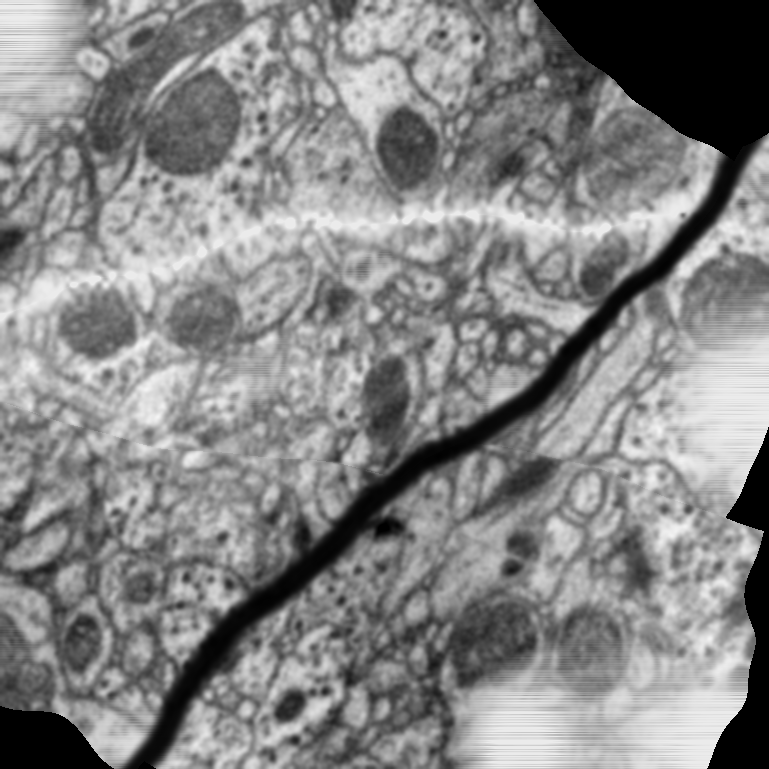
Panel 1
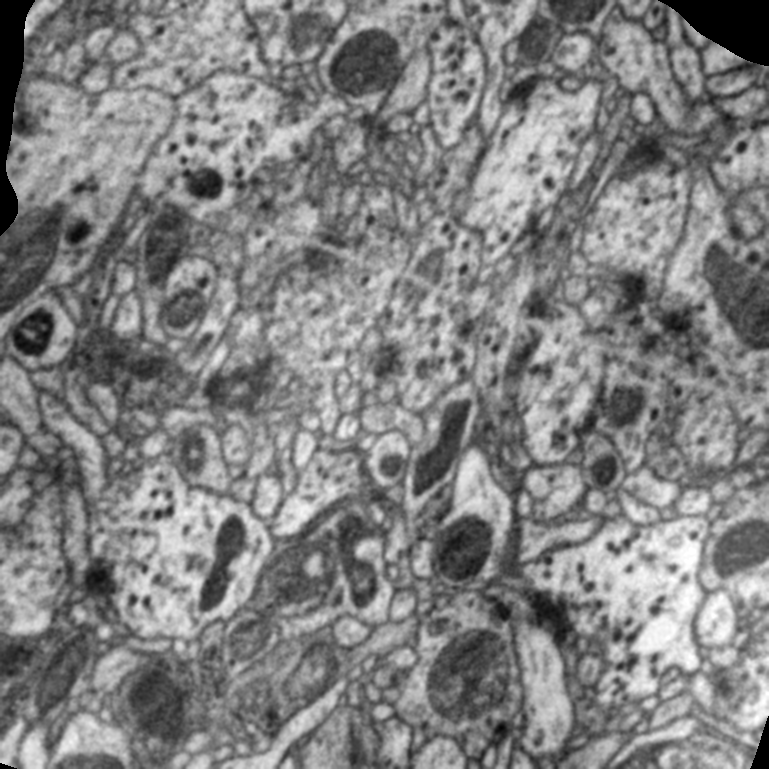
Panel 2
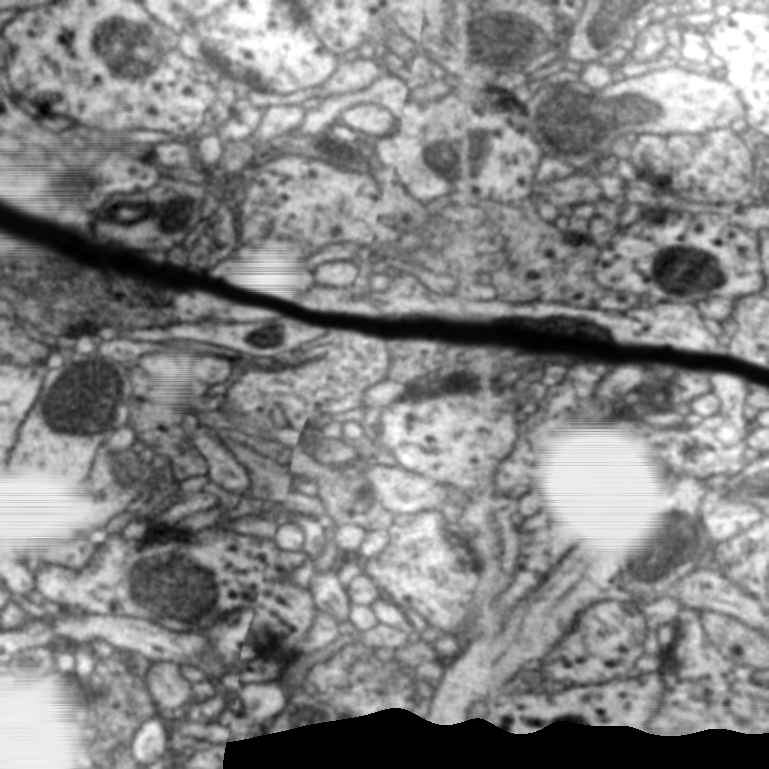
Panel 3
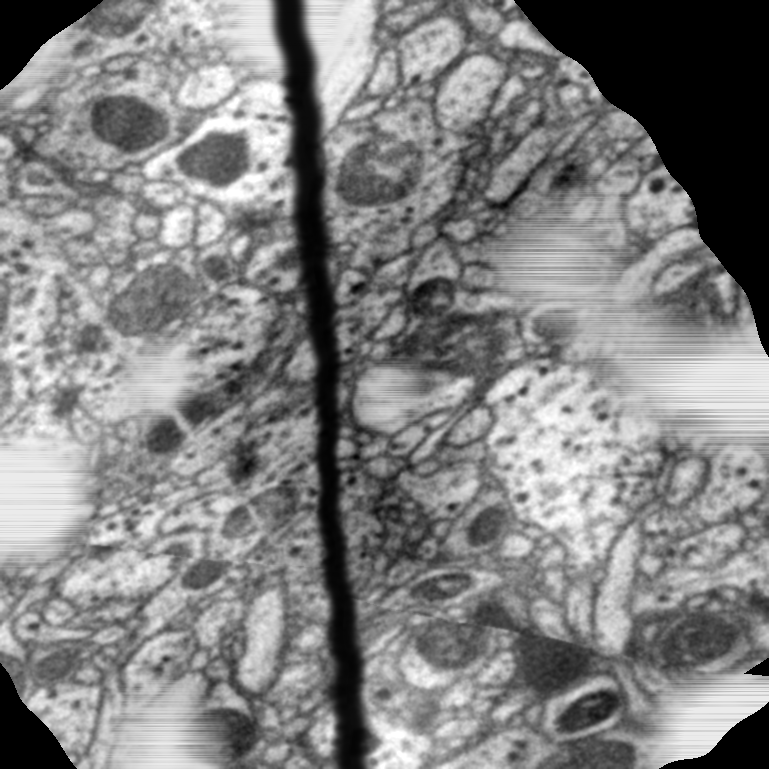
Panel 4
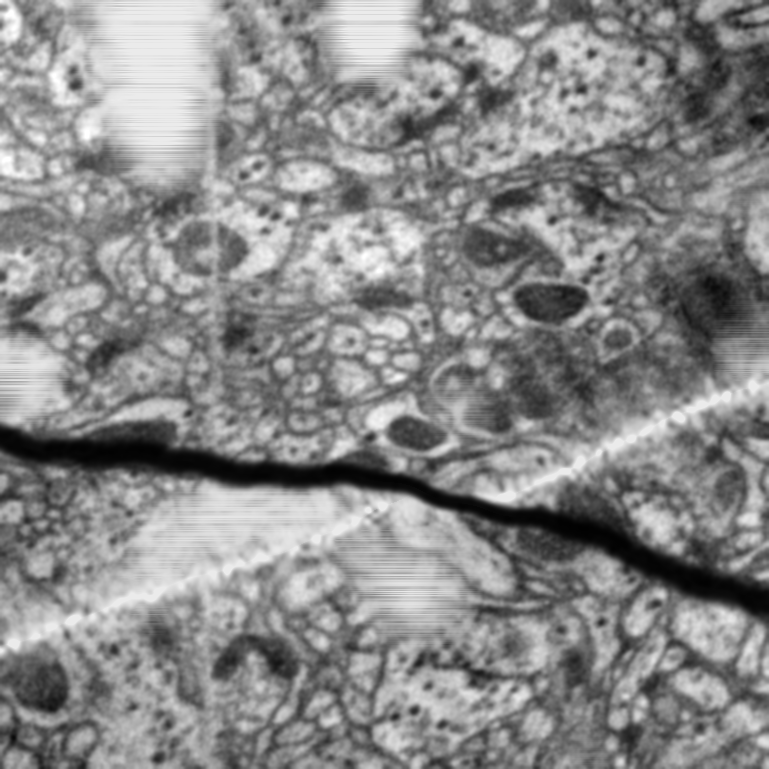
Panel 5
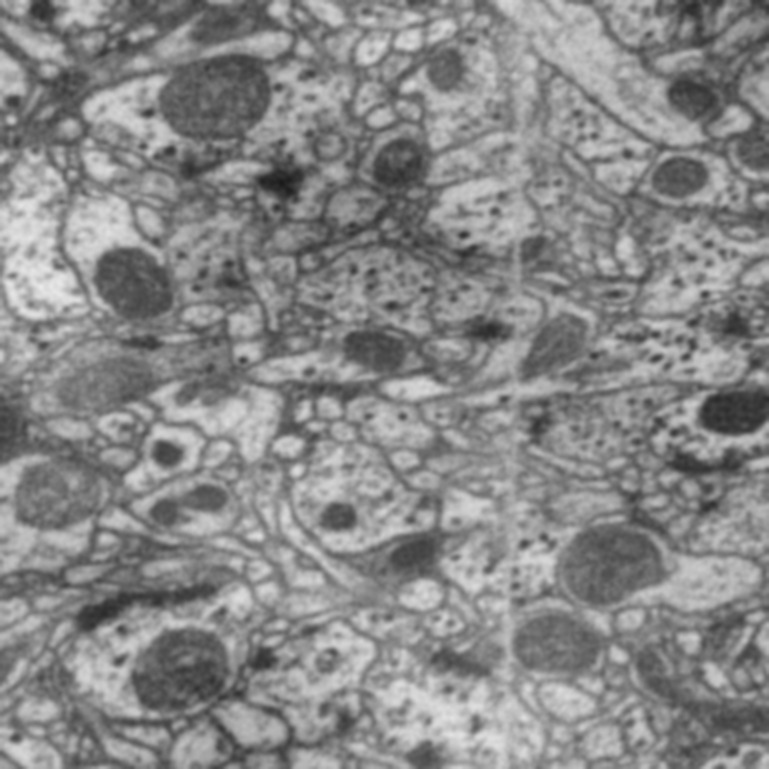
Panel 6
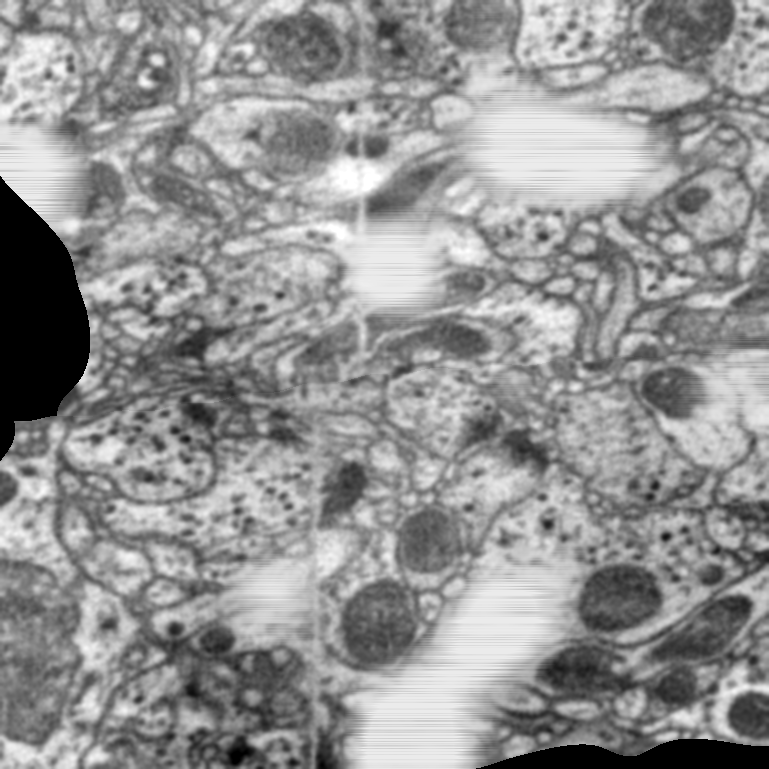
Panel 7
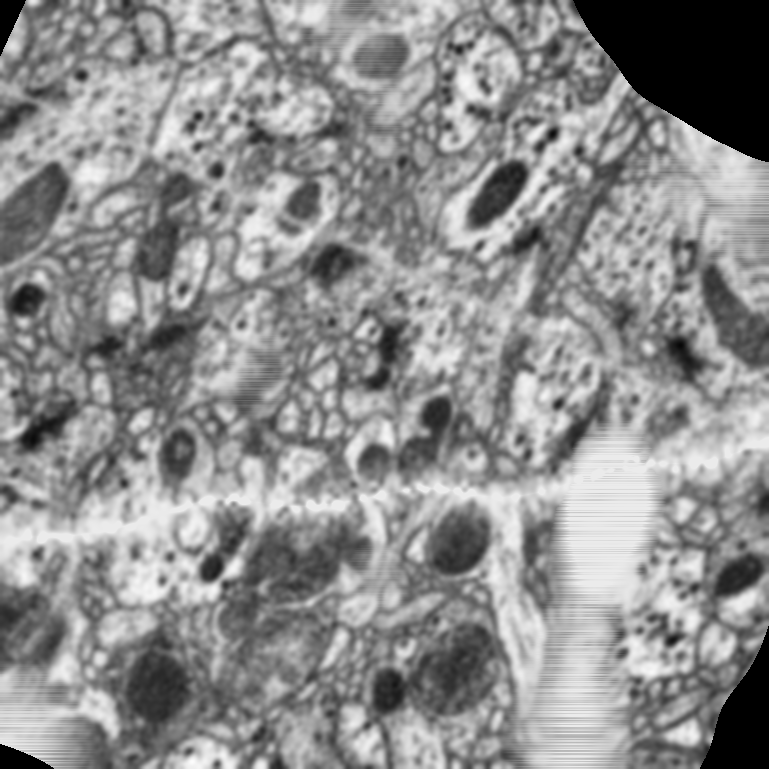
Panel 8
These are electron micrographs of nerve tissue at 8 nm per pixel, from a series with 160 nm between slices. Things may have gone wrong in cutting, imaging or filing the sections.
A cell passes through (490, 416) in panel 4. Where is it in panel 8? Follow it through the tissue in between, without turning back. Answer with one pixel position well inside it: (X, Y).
(252, 468)

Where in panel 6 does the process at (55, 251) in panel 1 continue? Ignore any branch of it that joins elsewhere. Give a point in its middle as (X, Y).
(371, 47)

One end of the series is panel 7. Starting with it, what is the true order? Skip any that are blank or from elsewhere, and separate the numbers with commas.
7, 1, 6, 3, 5, 8, 2, 4

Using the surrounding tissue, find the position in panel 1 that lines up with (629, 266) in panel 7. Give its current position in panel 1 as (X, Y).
(513, 292)

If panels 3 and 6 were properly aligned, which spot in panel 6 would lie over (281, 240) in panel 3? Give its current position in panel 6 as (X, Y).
(333, 479)

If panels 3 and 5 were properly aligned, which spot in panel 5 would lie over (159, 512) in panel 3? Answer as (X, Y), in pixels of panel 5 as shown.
(525, 572)

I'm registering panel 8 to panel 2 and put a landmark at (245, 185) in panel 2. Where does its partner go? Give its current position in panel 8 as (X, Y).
(252, 166)

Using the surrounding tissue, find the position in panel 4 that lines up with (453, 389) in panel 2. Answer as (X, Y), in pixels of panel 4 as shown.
(293, 411)

